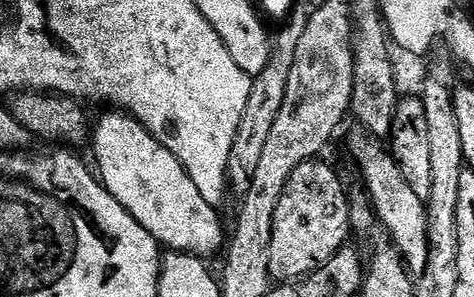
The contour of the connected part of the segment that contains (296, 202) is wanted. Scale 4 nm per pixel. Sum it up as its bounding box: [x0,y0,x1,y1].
[270,159,351,281]

